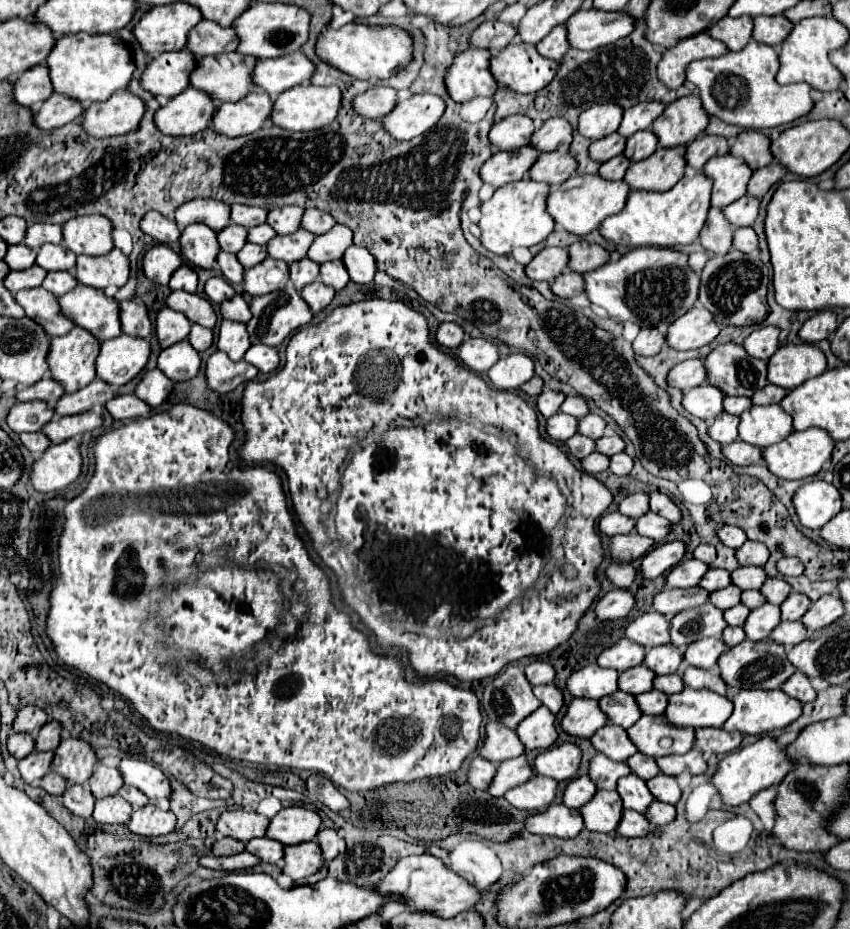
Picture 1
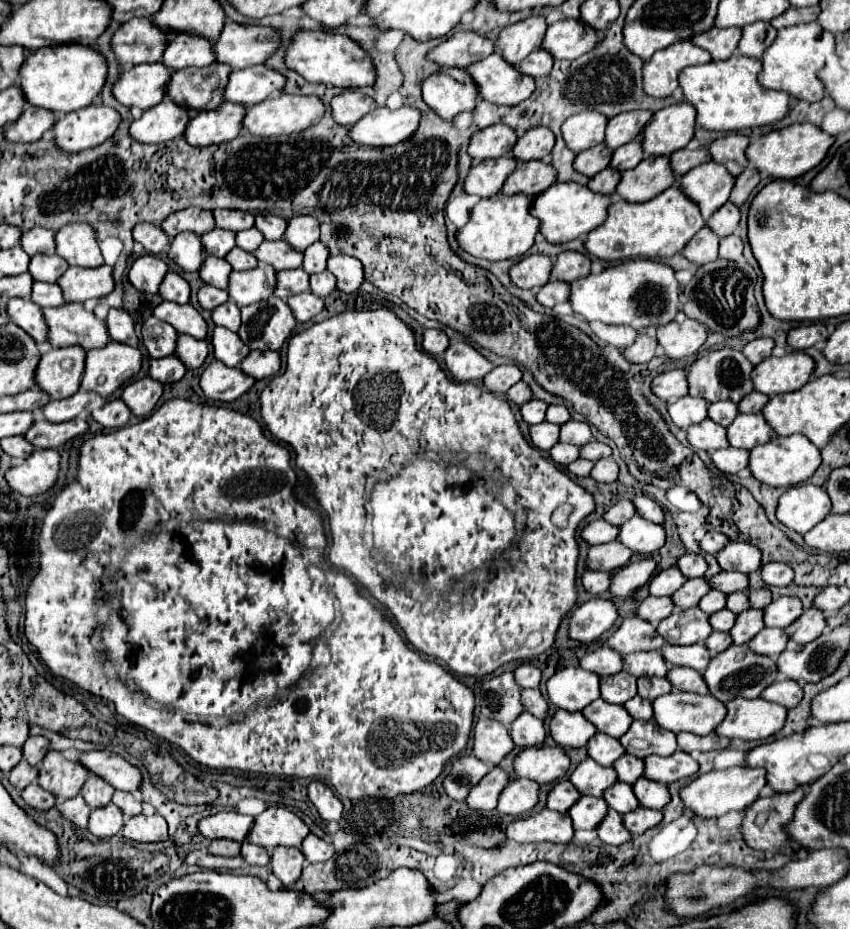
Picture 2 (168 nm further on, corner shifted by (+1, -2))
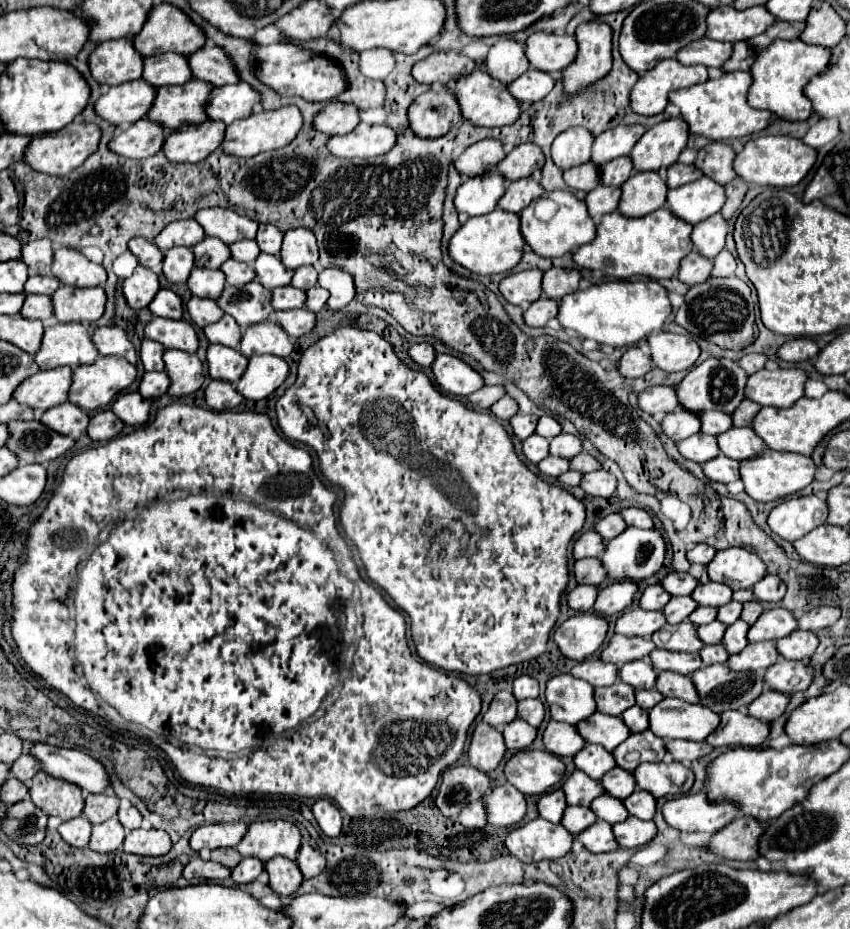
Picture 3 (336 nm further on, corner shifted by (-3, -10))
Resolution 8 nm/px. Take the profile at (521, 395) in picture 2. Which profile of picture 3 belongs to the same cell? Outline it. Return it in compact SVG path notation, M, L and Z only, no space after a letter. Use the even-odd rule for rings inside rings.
M503 396L501 400L497 400L493 406L491 406L493 414L501 420L509 420L513 418L517 412L519 412L519 404L511 398L511 396Z

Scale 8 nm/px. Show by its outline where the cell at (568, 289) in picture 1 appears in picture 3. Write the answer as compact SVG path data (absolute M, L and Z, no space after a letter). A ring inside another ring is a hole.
M543 296L537 302L533 302L529 310L525 310L525 322L529 326L545 326L551 318L557 316L557 312L559 312L559 304Z

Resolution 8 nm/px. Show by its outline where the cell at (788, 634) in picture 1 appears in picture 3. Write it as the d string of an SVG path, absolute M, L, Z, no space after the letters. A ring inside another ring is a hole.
M765 640L759 644L747 644L739 654L727 660L733 670L767 670L779 660L779 650L775 648L775 640Z

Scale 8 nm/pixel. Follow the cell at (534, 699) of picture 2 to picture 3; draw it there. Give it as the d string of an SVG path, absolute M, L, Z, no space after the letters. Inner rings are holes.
M521 700L517 706L517 716L523 718L525 722L529 722L531 726L539 728L539 724L543 722L545 716L545 708L541 704L541 700Z

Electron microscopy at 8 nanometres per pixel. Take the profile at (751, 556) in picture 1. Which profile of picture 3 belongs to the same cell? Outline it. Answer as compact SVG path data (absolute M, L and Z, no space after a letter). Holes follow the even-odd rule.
M727 548L719 550L717 556L709 562L709 578L713 582L723 582L733 590L753 588L765 574L767 566L755 552L745 548Z

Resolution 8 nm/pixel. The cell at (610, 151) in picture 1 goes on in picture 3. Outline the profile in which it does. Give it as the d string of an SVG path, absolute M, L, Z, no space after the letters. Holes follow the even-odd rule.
M587 162L581 166L575 166L571 170L565 170L563 174L567 186L571 186L573 190L583 190L583 192L591 192L597 184L599 184L599 168L595 162Z

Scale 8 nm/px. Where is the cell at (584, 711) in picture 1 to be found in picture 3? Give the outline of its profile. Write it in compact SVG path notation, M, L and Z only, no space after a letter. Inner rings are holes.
M551 720L543 732L543 744L555 756L575 756L585 746L585 740L575 732L573 724Z

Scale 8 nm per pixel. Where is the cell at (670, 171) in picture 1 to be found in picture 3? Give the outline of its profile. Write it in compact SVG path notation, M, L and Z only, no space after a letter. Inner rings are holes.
M635 172L623 186L621 186L621 202L619 212L623 216L639 218L643 214L651 214L653 210L661 208L667 200L667 182L659 172Z

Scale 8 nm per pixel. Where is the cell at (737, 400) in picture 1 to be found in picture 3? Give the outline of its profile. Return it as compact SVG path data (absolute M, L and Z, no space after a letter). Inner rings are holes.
M701 412L701 420L701 430L711 436L719 436L721 432L727 432L733 426L733 418L725 412Z

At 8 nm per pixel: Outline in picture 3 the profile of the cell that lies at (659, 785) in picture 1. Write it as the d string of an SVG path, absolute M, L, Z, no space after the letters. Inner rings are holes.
M635 790L629 798L623 800L623 804L629 810L629 814L633 814L641 820L653 820L655 810L657 810L655 796L651 796L651 792L643 792L643 790Z

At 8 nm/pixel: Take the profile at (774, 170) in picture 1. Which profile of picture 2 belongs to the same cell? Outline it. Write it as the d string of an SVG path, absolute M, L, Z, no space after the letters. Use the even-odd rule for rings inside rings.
M747 166L737 178L735 178L735 186L731 190L731 196L729 196L729 202L733 204L743 204L749 194L753 192L753 188L759 184L759 172L755 172L755 168Z

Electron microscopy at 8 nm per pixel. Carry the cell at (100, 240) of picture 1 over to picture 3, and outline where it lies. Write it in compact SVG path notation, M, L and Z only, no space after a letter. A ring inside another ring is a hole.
M59 248L55 250L53 260L53 276L61 280L61 284L87 288L87 286L105 286L107 272L101 264L91 262L75 248Z

